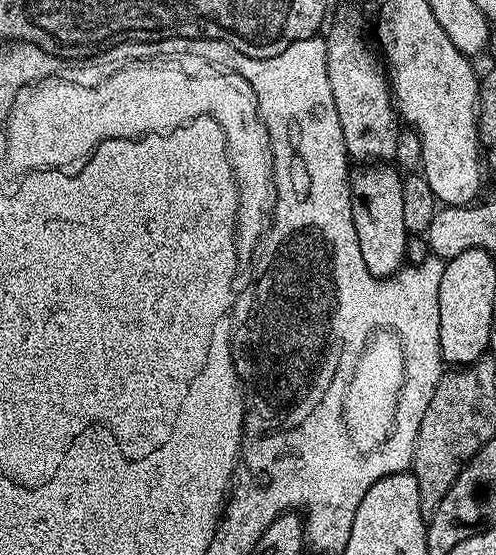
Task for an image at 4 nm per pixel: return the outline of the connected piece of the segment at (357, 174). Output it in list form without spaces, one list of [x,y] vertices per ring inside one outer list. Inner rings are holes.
[[[370,163],[374,165],[366,165],[363,169],[355,168],[350,174],[350,202],[352,203],[352,223],[356,227],[356,239],[360,243],[360,253],[364,255],[364,261],[369,266],[371,273],[375,275],[388,275],[403,266],[406,258],[406,242],[408,234],[406,232],[406,224],[404,223],[404,191],[402,190],[402,183],[404,180],[403,174],[398,174],[399,170],[390,163]]]

